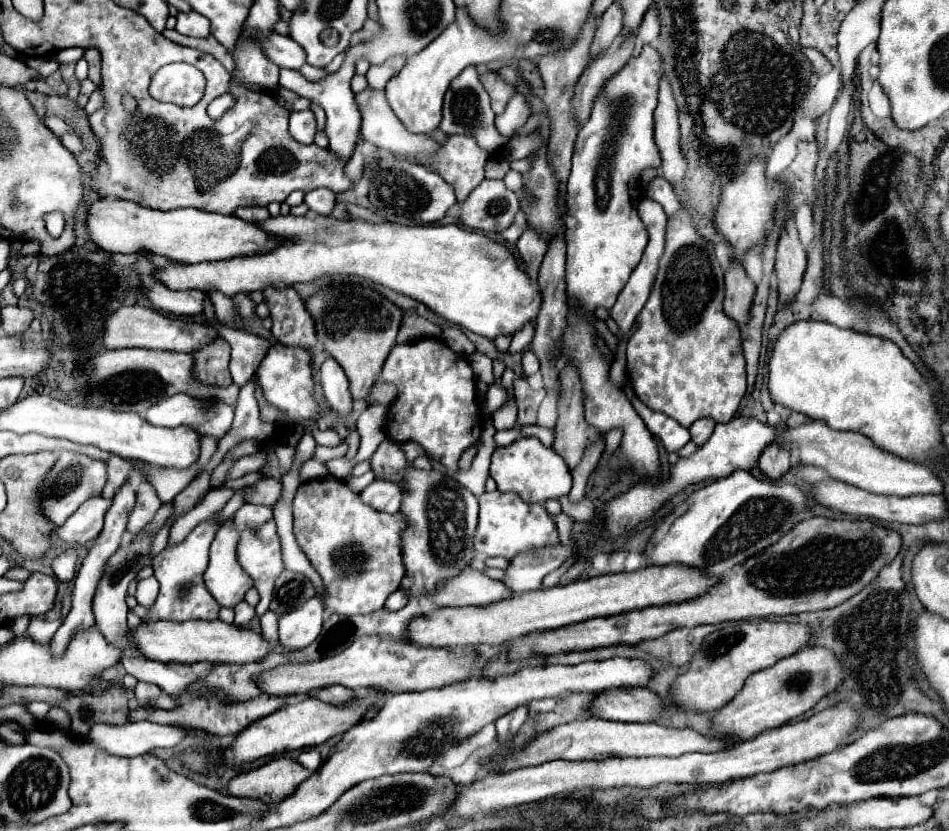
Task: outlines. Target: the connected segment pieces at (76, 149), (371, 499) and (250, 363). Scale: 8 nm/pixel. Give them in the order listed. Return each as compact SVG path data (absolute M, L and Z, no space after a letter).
M67 133L64 134L60 140L62 144L73 153L80 153L85 149L77 135Z
M373 481L367 489L363 489L361 499L377 511L397 513L403 499L403 487L391 481Z
M206 292L207 297L203 305L205 305L206 321L218 331L219 335L231 345L231 361L229 361L229 371L233 377L233 383L237 387L243 387L255 367L261 363L261 359L265 357L265 353L271 347L271 341L257 337L253 333L247 331L239 331L239 329L231 329L231 327L223 327L222 324L214 321L215 311L214 306Z

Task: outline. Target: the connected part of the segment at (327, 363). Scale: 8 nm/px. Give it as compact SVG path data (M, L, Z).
M327 357L321 365L321 385L323 395L333 411L337 411L341 417L345 417L351 411L351 393L349 393L349 381L339 363L333 357Z

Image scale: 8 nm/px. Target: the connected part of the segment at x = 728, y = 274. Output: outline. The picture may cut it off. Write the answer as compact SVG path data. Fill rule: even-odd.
M729 263L725 271L725 313L741 325L749 321L749 309L755 299L755 283L739 263Z

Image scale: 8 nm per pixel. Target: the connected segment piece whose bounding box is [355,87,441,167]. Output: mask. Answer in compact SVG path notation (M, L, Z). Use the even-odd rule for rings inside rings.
M363 89L361 93L355 93L355 103L361 111L361 135L365 141L373 143L375 147L379 149L387 149L387 151L393 151L393 153L403 153L403 155L411 155L415 157L421 165L425 167L431 167L431 161L433 157L437 157L441 145L437 141L433 141L431 137L427 135L415 135L415 133L409 133L403 123L395 117L395 113L389 109L387 105L387 97L385 97L385 91L377 91L377 89Z

